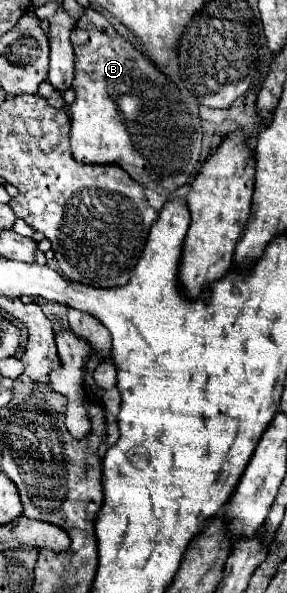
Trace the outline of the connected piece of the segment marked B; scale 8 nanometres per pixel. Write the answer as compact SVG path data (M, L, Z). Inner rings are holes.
M103 18L103 30L95 28L93 24L85 24L83 20L77 22L77 26L73 28L71 32L71 44L73 44L73 52L75 52L75 80L73 80L73 90L77 94L75 102L71 104L71 152L73 152L73 158L81 164L117 164L121 166L135 182L143 184L145 188L149 190L155 190L159 192L161 196L169 196L171 192L175 192L177 188L181 188L183 184L187 184L195 172L197 172L197 166L199 166L199 160L201 160L201 138L203 138L203 132L201 132L201 116L199 116L199 104L195 102L195 98L191 98L191 94L183 94L183 90L179 90L173 82L167 80L165 74L161 74L161 70L147 58L143 56L137 48L133 48L105 18ZM123 96L139 96L139 128L137 124L127 124L125 122L125 116L121 114L121 100Z

